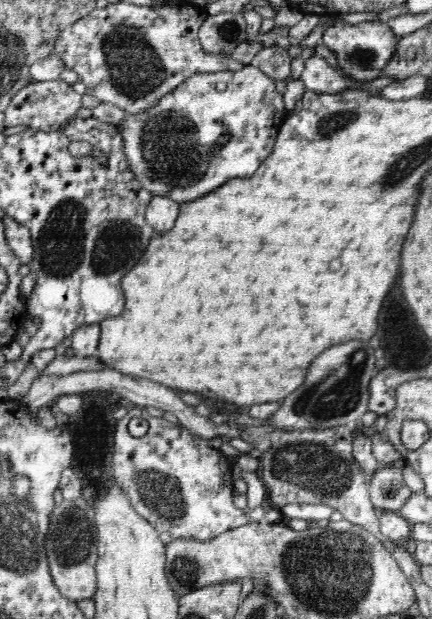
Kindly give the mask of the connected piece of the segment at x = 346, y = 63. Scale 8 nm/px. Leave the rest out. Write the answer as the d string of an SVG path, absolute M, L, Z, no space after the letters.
M374 20L356 24L336 22L325 29L321 39L320 43L324 43L336 55L338 65L348 76L348 81L368 83L368 81L383 77L384 70L382 69L392 59L398 37L386 22Z

